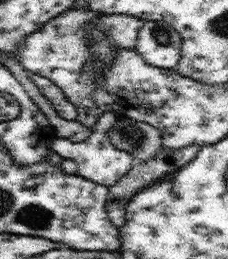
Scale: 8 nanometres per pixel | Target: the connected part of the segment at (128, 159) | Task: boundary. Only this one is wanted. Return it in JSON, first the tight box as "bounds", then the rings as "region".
{"bounds":[51,112,134,186],"region":[[[106,112],[106,114],[102,114],[98,118],[96,128],[92,130],[92,133],[90,133],[90,136],[86,140],[76,143],[73,140],[71,141],[57,136],[56,140],[52,142],[51,150],[54,150],[62,159],[74,160],[77,165],[76,174],[78,176],[82,176],[86,180],[92,180],[96,184],[102,184],[102,186],[114,186],[134,165],[132,154],[126,152],[126,150],[116,148],[111,143],[110,137],[108,137],[108,130],[118,118],[116,112]]]}

